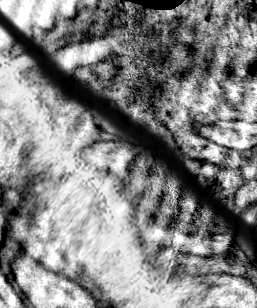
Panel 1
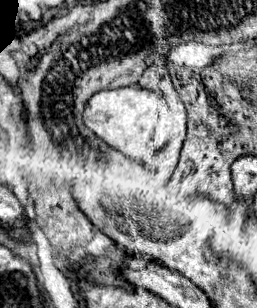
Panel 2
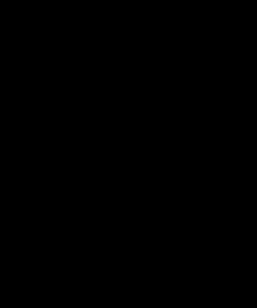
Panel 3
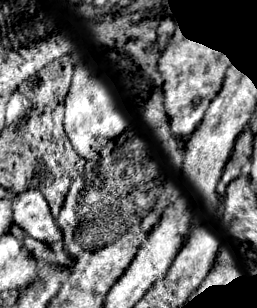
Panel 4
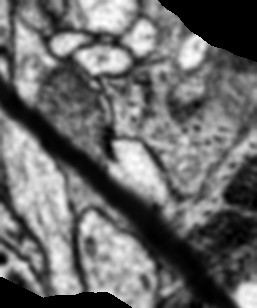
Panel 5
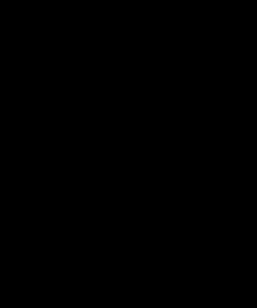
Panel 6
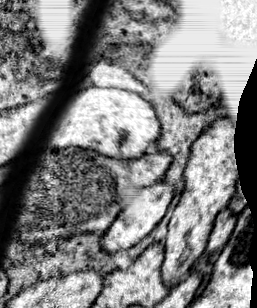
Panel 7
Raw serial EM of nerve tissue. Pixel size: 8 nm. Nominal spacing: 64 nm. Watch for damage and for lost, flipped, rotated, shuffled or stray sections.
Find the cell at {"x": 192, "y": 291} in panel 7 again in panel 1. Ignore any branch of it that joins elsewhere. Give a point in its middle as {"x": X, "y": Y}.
{"x": 57, "y": 300}

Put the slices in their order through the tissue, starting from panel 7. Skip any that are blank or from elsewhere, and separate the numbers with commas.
7, 1, 5, 4, 2

